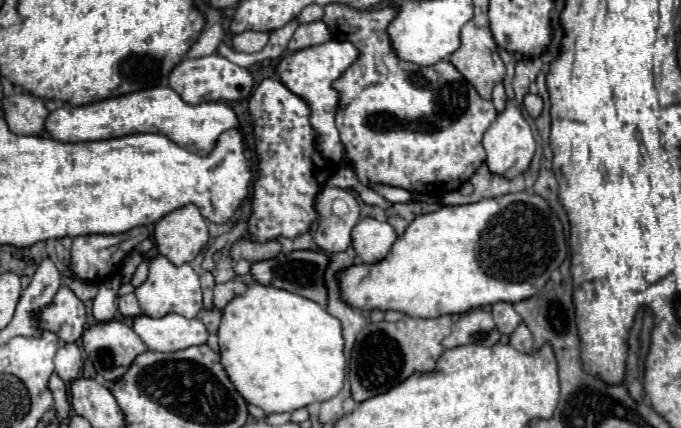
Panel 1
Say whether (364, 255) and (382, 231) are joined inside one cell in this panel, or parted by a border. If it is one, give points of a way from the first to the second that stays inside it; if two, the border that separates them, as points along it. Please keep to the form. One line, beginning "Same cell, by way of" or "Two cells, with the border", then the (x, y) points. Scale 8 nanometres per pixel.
Same cell, by way of (379, 242)

